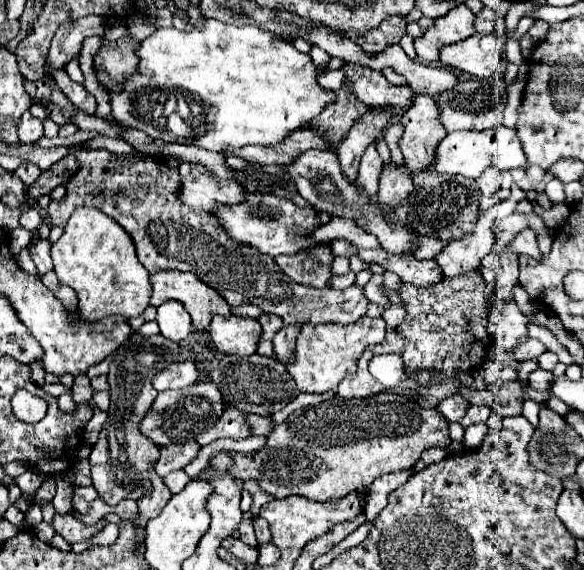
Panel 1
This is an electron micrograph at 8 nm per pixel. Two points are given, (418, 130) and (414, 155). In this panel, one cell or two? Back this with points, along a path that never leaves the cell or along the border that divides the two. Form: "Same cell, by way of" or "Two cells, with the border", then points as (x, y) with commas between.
Same cell, by way of (419, 143)

